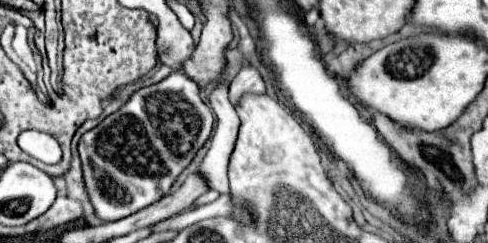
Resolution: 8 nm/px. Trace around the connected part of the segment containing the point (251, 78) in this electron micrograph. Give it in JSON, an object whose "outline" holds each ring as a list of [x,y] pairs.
{"outline":[[[245,66],[229,86],[229,102],[237,108],[241,96],[245,94],[265,94],[265,82],[253,66]]]}

